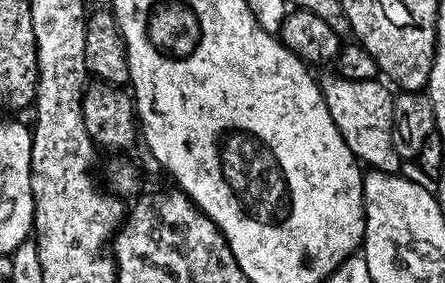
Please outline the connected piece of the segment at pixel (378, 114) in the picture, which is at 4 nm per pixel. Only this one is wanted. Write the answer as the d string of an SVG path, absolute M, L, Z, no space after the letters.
M331 75L327 82L324 80L321 88L325 107L329 107L329 115L333 115L333 123L337 123L337 131L341 131L341 139L345 139L356 161L377 173L399 173L401 160L394 150L392 132L394 127L393 93L390 93L392 90L379 79L354 81L338 75Z

